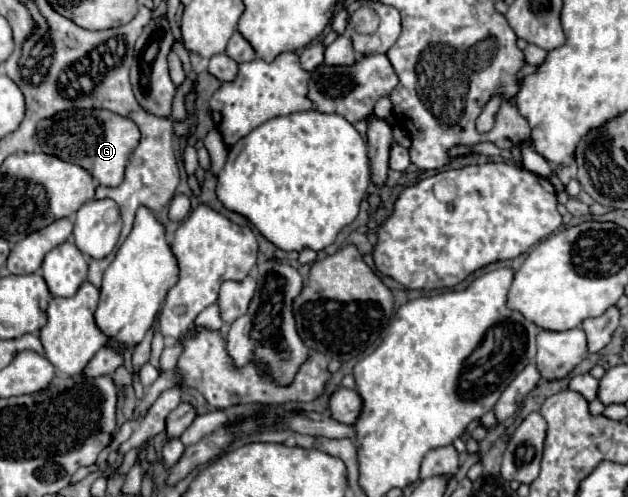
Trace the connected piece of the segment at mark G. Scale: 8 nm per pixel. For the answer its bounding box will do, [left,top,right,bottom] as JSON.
[38,110,140,186]

